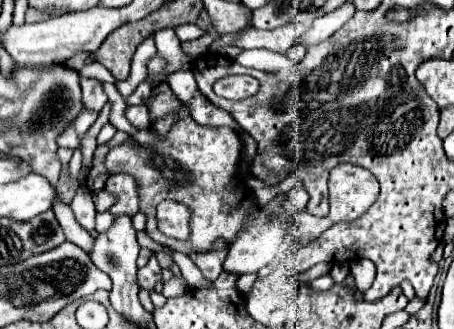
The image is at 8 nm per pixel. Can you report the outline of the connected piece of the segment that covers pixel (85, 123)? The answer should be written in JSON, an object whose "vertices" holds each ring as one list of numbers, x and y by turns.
{"vertices":[[82,111,80,115,78,115,78,119,76,119,76,123,74,123,74,129,80,133,80,135,84,135,90,127,92,127,92,123,98,119,98,111]]}

